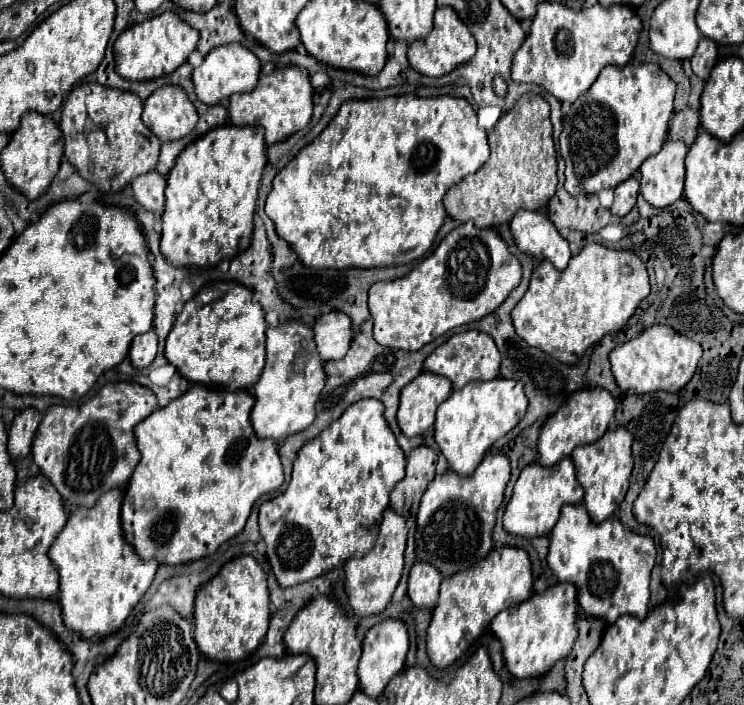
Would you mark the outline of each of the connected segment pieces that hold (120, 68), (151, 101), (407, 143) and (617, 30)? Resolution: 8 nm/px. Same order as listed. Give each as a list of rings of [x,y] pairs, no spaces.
[[[165,11],[155,15],[143,23],[137,23],[125,29],[113,47],[115,53],[115,71],[127,81],[149,81],[161,75],[175,71],[183,65],[191,51],[195,51],[199,41],[199,31],[191,29],[183,19],[179,19],[173,11]]]
[[[167,85],[157,89],[145,101],[143,123],[161,141],[175,141],[195,129],[197,115],[185,91],[175,85]]]
[[[411,95],[401,97],[385,97],[385,99],[369,99],[369,101],[345,101],[339,113],[333,117],[333,121],[321,131],[317,139],[313,139],[309,145],[305,145],[273,179],[271,191],[267,195],[267,215],[275,223],[275,231],[281,239],[289,243],[289,247],[297,253],[303,265],[311,269],[371,269],[371,267],[387,267],[387,265],[405,265],[419,257],[423,257],[429,247],[435,241],[435,235],[439,227],[443,225],[443,219],[447,217],[445,207],[441,203],[445,191],[465,179],[467,175],[481,169],[481,165],[489,159],[489,145],[487,145],[487,133],[477,127],[477,115],[473,107],[459,97],[443,95],[433,99],[421,99]]]
[[[541,3],[521,49],[515,53],[511,77],[517,83],[543,85],[559,101],[577,101],[595,83],[599,71],[613,63],[625,65],[637,45],[641,19],[627,5],[593,5],[587,9],[569,9],[561,3]]]

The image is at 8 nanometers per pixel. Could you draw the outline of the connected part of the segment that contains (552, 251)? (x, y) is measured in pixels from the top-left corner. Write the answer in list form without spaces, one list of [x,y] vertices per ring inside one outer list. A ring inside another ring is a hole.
[[[519,209],[511,219],[511,233],[521,253],[535,259],[549,259],[559,271],[569,263],[569,243],[559,235],[557,227],[541,211]]]

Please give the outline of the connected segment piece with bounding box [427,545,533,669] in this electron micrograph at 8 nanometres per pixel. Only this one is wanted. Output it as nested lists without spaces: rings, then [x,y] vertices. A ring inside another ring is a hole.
[[[497,545],[475,567],[459,571],[443,579],[439,603],[433,609],[433,619],[427,629],[427,655],[439,669],[451,665],[481,633],[489,627],[491,619],[507,609],[515,607],[531,597],[533,573],[529,555],[523,549]]]

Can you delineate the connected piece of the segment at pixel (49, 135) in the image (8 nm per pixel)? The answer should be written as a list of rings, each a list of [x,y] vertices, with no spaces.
[[[29,111],[23,115],[21,125],[13,133],[9,145],[1,151],[1,169],[5,173],[5,179],[19,193],[23,193],[27,199],[33,201],[49,189],[51,181],[59,171],[61,157],[63,157],[63,133],[57,127],[57,123],[47,115]]]

